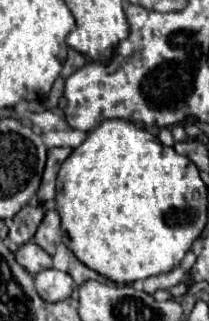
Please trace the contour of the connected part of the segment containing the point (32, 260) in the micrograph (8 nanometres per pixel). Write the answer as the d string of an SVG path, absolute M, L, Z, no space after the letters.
M28 241L26 245L16 249L16 261L24 269L28 269L32 275L52 267L52 257L42 247L38 247L34 241Z

